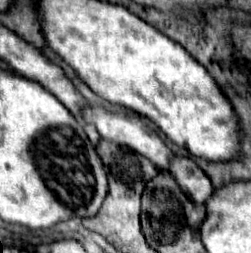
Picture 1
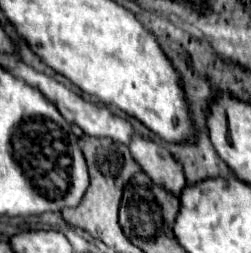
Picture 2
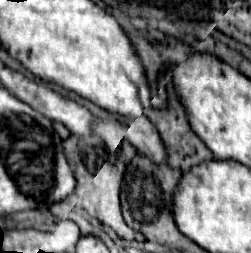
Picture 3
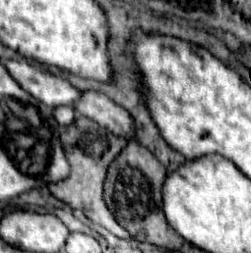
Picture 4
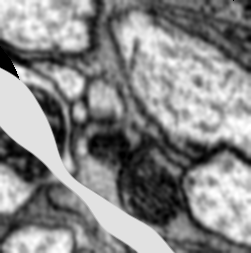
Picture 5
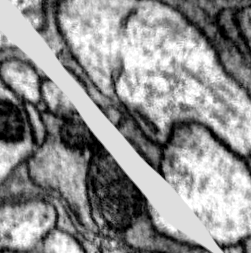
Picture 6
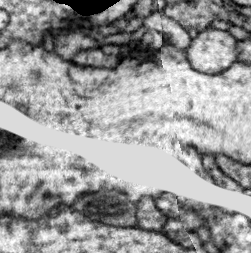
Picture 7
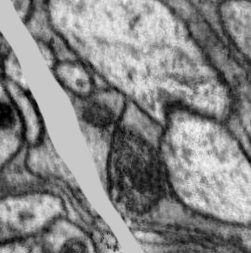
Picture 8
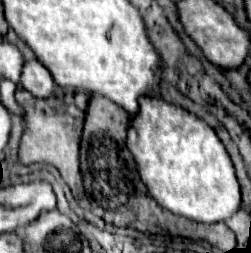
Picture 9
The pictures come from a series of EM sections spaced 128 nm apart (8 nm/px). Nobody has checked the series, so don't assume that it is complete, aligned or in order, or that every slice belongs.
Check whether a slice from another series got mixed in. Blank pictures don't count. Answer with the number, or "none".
7

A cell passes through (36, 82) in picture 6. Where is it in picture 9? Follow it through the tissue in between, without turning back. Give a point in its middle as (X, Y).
(7, 62)

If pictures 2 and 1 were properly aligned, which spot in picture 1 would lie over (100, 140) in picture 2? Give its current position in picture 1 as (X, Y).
(110, 139)

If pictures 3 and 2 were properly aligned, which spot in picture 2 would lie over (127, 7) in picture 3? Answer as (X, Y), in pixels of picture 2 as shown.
(134, 0)

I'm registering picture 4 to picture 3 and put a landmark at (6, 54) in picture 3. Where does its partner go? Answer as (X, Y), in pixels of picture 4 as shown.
(13, 46)

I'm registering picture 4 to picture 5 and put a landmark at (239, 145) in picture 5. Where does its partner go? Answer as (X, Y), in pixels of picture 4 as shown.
(218, 142)

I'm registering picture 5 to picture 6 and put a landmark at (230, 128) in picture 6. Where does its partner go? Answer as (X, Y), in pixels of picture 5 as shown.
(246, 134)

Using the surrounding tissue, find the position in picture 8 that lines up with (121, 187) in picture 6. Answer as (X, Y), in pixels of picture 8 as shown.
(151, 172)

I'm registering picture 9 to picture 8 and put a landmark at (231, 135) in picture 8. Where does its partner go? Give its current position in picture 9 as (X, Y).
(217, 139)

